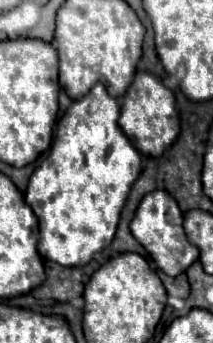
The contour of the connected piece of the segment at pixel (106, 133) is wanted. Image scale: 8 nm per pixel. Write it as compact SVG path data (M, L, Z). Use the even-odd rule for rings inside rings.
M96 83L88 95L74 101L56 127L56 139L50 147L48 157L34 169L28 191L26 191L26 203L32 207L34 215L40 223L40 241L38 241L38 253L44 259L56 261L66 267L74 265L86 265L106 243L112 241L120 211L124 207L124 201L130 193L132 183L140 175L140 153L134 149L130 139L122 133L118 127L120 107L116 99L112 99L106 93L106 87L102 83Z

